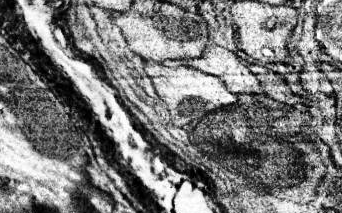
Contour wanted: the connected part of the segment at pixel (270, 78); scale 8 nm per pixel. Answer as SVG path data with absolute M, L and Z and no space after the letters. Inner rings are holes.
M250 64L250 70L258 76L258 80L262 82L264 86L264 94L268 94L270 98L278 100L278 102L284 102L288 106L294 106L298 110L308 110L308 98L304 96L298 96L298 94L292 94L290 88L288 88L288 82L284 80L282 74L278 72L272 72L268 70L266 66L260 66L260 64Z

